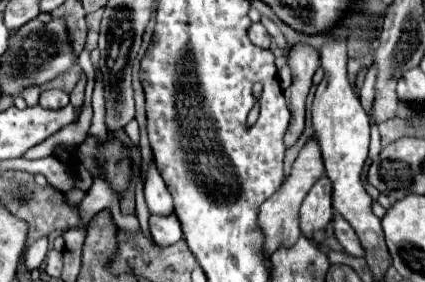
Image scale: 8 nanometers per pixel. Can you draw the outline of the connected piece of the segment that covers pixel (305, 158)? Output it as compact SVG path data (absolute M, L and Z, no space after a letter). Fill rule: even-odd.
M313 137L301 149L299 157L293 163L291 175L285 179L281 189L277 193L273 193L273 197L267 199L261 205L259 225L261 225L263 233L265 233L265 253L267 255L273 253L273 249L277 249L279 245L293 245L299 239L299 235L301 235L301 229L299 229L299 207L301 207L305 195L309 193L309 189L315 185L315 181L319 181L321 175L325 175L325 165L323 165L319 143Z

